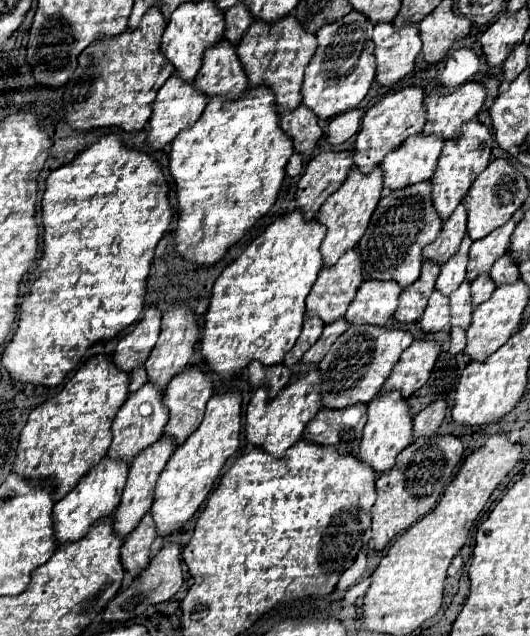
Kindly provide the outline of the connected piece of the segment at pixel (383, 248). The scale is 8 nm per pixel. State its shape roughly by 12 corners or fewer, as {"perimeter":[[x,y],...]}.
{"perimeter":[[431,182],[381,198],[357,244],[365,278],[403,290],[439,236]]}

